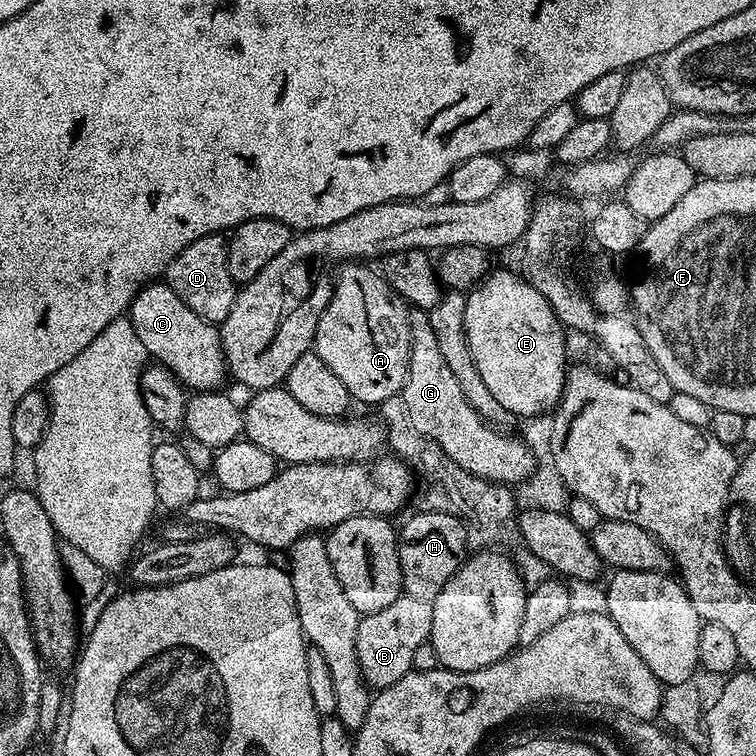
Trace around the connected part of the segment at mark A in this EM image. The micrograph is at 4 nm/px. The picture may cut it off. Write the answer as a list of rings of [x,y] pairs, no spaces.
[[[348,262],[335,273],[332,297],[322,318],[318,318],[314,351],[318,358],[322,358],[322,362],[326,362],[326,366],[330,366],[330,370],[334,370],[334,374],[338,374],[342,386],[346,386],[353,401],[380,404],[391,396],[401,395],[412,345],[412,328],[408,325],[408,314],[405,301],[392,291],[383,275],[377,269],[375,272],[367,263]]]

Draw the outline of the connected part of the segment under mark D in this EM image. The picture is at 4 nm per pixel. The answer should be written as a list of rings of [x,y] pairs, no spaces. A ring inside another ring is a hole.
[[[217,234],[190,242],[190,246],[186,246],[186,250],[182,250],[182,254],[178,254],[174,262],[170,262],[166,282],[170,290],[174,290],[174,294],[178,294],[178,298],[182,298],[182,302],[186,302],[186,306],[190,306],[194,314],[198,314],[198,318],[217,326],[223,324],[226,314],[230,314],[234,306],[238,291],[237,282],[230,278],[228,269],[227,239]]]

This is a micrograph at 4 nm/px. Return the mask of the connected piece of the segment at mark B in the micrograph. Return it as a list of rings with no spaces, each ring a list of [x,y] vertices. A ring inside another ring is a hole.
[[[402,594],[386,610],[361,615],[358,626],[358,662],[369,689],[379,690],[394,686],[398,678],[412,671],[418,646],[429,643],[434,614],[429,601]]]

